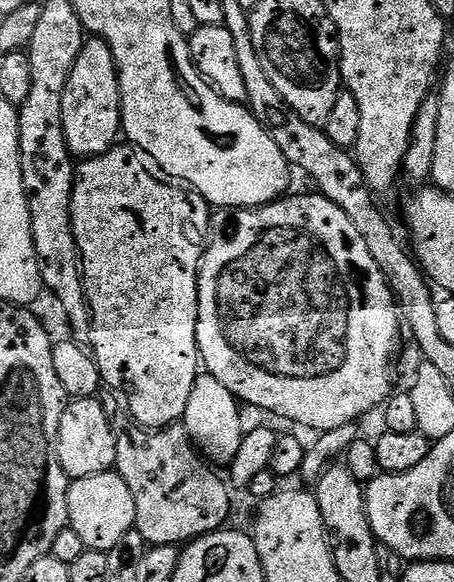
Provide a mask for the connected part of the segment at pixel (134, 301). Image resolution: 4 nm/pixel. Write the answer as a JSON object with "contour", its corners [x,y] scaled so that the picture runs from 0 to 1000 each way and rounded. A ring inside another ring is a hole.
{"contour":[[[253,249],[225,266],[183,273],[163,296],[159,325],[159,393],[167,407],[172,435],[181,447],[181,488],[189,498],[189,521],[198,526],[196,595],[225,643],[227,660],[253,674],[286,684],[282,704],[308,734],[355,737],[399,722],[405,703],[414,703],[414,682],[423,682],[423,662],[441,643],[441,612],[436,608],[436,464],[445,454],[445,435],[454,428],[463,400],[467,357],[438,328],[392,311],[368,311],[355,299],[335,292],[319,266],[293,249]]]}

